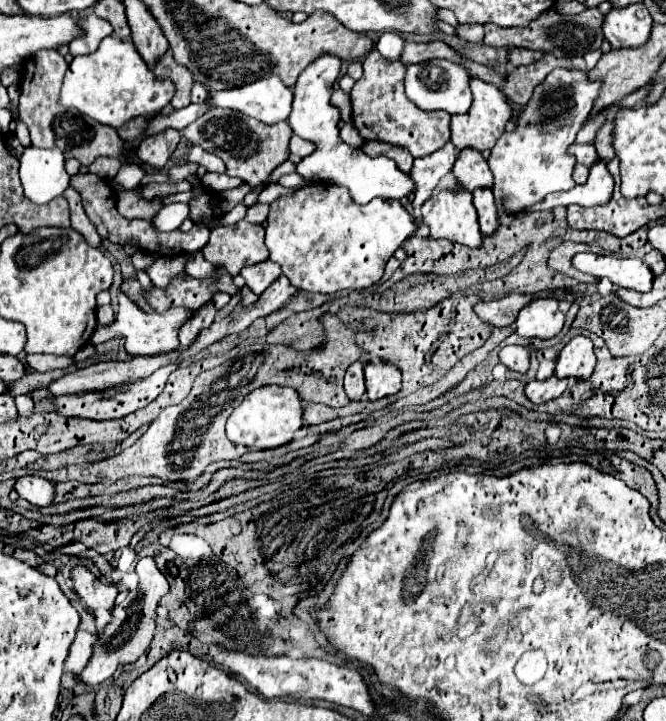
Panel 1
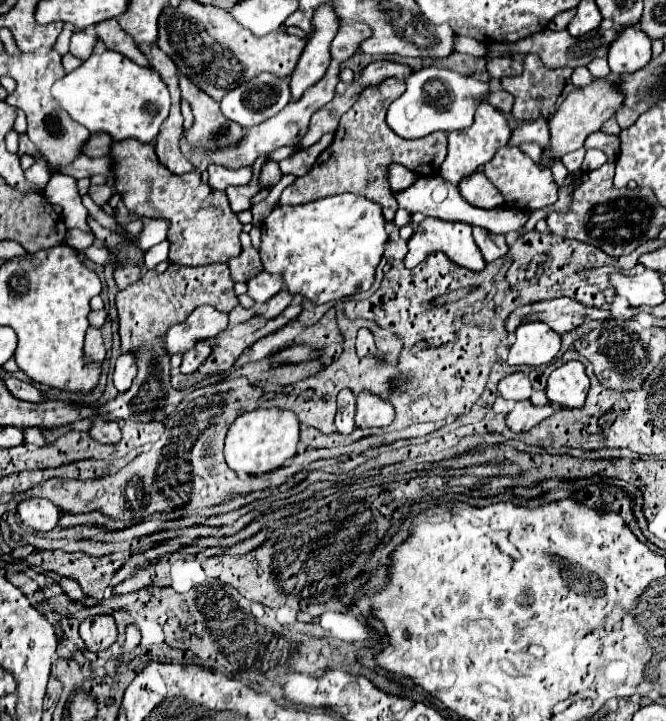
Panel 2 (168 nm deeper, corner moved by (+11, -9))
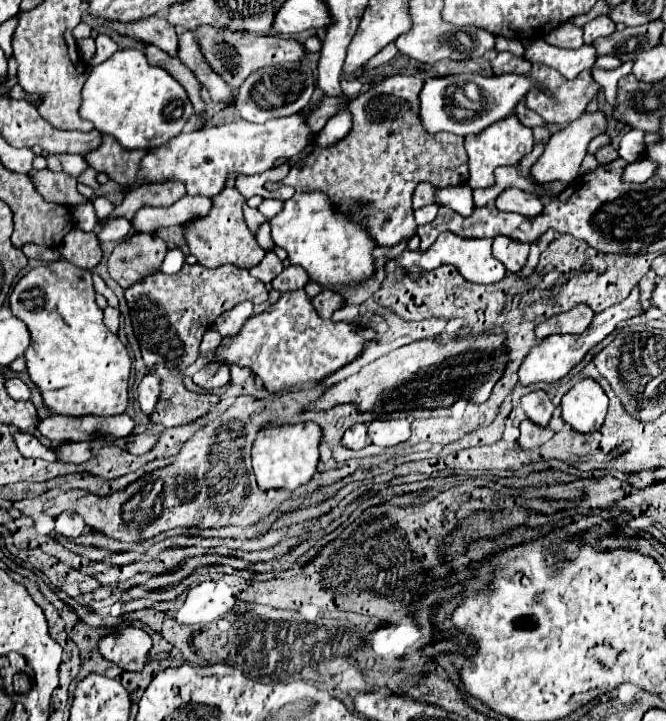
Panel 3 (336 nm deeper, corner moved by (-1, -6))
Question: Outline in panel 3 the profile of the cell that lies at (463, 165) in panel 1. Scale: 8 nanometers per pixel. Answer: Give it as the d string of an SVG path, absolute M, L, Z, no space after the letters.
M504 189L496 197L496 209L520 213L520 215L526 215L526 217L534 217L534 215L538 215L544 209L544 205L538 201L536 195L532 195L528 191Z

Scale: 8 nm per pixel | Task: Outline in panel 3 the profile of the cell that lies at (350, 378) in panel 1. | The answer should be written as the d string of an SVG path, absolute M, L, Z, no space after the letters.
M358 423L358 425L352 425L350 429L346 429L344 433L344 439L342 439L342 445L350 447L350 449L360 449L368 443L368 437L366 437L366 423Z

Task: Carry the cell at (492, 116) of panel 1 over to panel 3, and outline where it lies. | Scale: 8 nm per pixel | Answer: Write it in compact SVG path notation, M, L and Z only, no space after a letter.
M508 115L508 119L500 119L500 123L492 123L492 127L486 127L476 135L468 135L464 139L464 147L468 153L468 169L470 169L468 185L472 189L490 187L494 183L494 169L498 165L516 165L526 153L532 151L532 145L534 145L532 129L524 127L524 123L516 119L516 115Z

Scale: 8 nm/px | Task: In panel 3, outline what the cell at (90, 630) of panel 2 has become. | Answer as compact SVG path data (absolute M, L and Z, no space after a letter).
M134 625L112 629L98 641L98 651L102 657L120 665L124 671L140 671L148 661L146 657L150 647L150 635Z

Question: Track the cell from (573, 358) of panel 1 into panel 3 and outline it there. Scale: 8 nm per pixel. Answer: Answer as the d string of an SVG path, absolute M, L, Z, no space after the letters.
M582 379L562 397L560 407L562 419L570 423L572 429L588 433L604 423L608 397L594 379Z

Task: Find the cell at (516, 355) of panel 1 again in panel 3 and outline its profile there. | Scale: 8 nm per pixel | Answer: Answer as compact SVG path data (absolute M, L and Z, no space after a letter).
M536 389L536 391L530 391L530 393L522 395L520 397L520 407L526 413L526 417L532 419L538 425L548 425L548 421L552 417L552 411L554 411L552 401L548 399L548 395L542 389Z

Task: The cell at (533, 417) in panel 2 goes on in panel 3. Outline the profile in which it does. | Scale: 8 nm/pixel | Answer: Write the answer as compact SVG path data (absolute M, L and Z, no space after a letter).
M524 419L520 423L520 445L522 447L536 447L546 443L550 437L554 435L554 431L550 427L536 427L536 423L532 423L530 419Z

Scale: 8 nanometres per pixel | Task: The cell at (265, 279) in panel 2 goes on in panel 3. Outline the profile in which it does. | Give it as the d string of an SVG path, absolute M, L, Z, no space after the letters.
M290 265L270 285L272 285L272 289L286 293L286 291L292 291L292 289L302 289L306 283L308 283L306 271L298 265Z

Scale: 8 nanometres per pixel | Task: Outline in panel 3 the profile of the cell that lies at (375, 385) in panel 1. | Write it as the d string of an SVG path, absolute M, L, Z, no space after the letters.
M374 419L368 425L368 437L380 447L390 447L408 441L410 421L408 419Z

